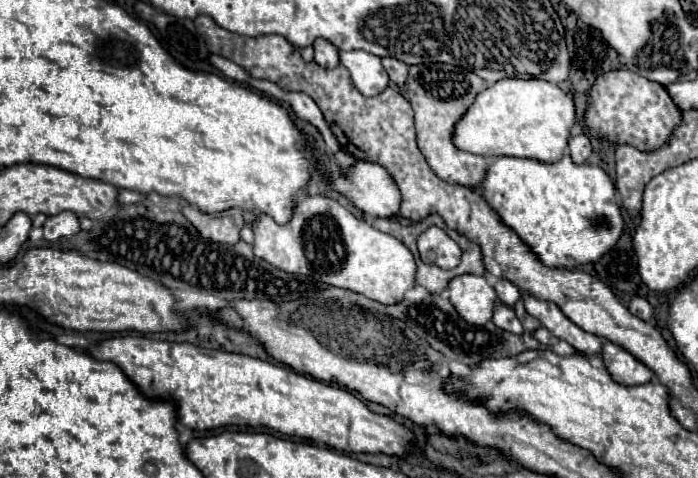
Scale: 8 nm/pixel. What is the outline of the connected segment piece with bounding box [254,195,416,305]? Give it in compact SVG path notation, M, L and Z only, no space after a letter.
M308 195L298 201L294 217L286 225L278 225L268 215L258 215L254 237L254 255L276 269L308 275L316 281L362 293L384 305L400 303L404 293L414 287L416 263L406 245L322 195Z

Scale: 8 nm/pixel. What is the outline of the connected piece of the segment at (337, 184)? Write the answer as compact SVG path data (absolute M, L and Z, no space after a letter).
M358 161L358 165L350 167L346 181L342 181L342 177L334 175L332 177L332 185L336 191L340 191L350 203L354 203L356 209L360 209L362 213L366 213L368 217L384 217L384 219L394 219L398 217L398 209L400 209L400 189L396 185L396 181L392 179L392 175L378 163L372 161Z

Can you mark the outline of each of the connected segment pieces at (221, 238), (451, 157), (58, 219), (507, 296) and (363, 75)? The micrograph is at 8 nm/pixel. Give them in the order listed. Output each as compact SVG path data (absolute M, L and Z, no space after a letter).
M186 205L182 213L198 229L202 237L214 243L234 245L240 239L240 229L244 227L244 219L242 219L242 211L238 209L228 209L226 213L220 215L206 215L200 209Z
M432 63L410 67L410 77L406 81L406 97L414 109L418 147L422 149L434 173L448 183L462 187L478 187L486 177L490 161L486 157L460 151L452 143L456 123L464 117L468 107L474 103L476 95L482 93L486 87L486 81L482 81L478 75L456 65Z
M58 213L54 217L48 217L44 223L44 239L46 241L58 241L58 239L70 239L80 231L78 217L74 213Z
M496 279L494 281L494 291L498 295L498 299L508 305L508 307L514 307L514 303L520 299L520 291L514 283L510 283L508 279Z
M340 51L340 63L350 71L352 81L362 95L378 95L390 85L380 57L362 51Z

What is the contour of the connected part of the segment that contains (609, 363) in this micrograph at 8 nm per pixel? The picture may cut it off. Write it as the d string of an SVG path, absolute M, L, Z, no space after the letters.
M610 341L602 345L602 361L610 377L620 385L640 385L650 381L652 377L646 365L638 363L630 353L626 353L624 349L620 349Z

